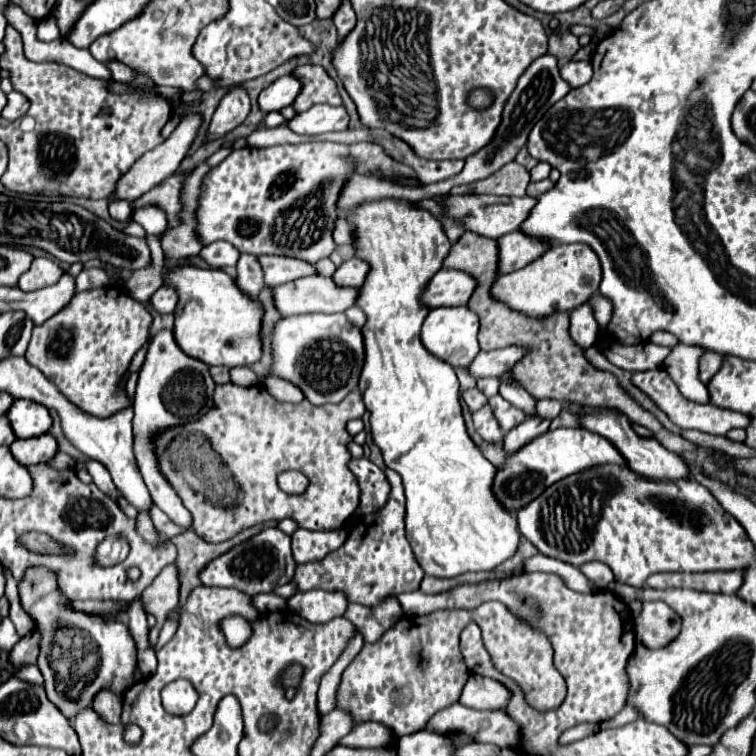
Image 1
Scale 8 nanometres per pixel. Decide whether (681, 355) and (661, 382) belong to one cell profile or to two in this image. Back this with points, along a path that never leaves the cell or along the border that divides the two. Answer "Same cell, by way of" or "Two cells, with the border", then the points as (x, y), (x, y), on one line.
Two cells, with the border (663, 367), (685, 398), (697, 404), (710, 402)

